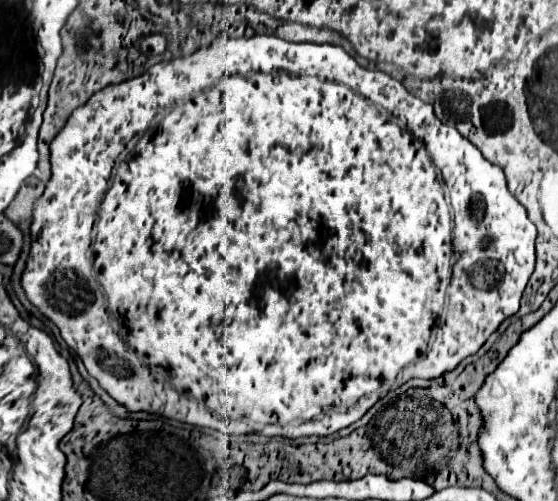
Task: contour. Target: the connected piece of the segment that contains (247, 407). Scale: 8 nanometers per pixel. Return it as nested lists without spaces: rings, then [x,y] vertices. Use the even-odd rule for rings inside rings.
[[[266,34],[250,38],[218,36],[210,46],[190,56],[170,62],[162,60],[142,76],[98,90],[84,106],[76,108],[66,126],[50,142],[50,172],[44,194],[32,212],[30,254],[20,276],[26,298],[58,326],[62,340],[82,358],[88,374],[94,376],[100,388],[118,404],[126,406],[128,412],[148,412],[176,420],[176,398],[180,398],[180,422],[218,428],[226,436],[248,432],[284,438],[330,436],[360,420],[380,398],[404,382],[412,378],[438,378],[454,370],[466,356],[476,354],[508,316],[518,312],[520,296],[528,280],[524,276],[508,280],[508,274],[532,274],[536,262],[536,226],[528,220],[526,208],[510,194],[504,172],[488,162],[456,128],[442,124],[434,116],[432,106],[414,98],[398,80],[382,70],[362,68],[350,54],[334,44],[286,42]],[[160,106],[166,116],[156,130],[148,130]],[[136,134],[140,134],[136,150],[116,164],[116,158]],[[444,188],[450,190],[456,224],[452,222]],[[58,234],[86,234],[90,248],[58,248]],[[74,266],[92,268],[92,284],[88,284],[86,272],[76,272]],[[106,298],[126,328],[126,342],[110,324]]]

